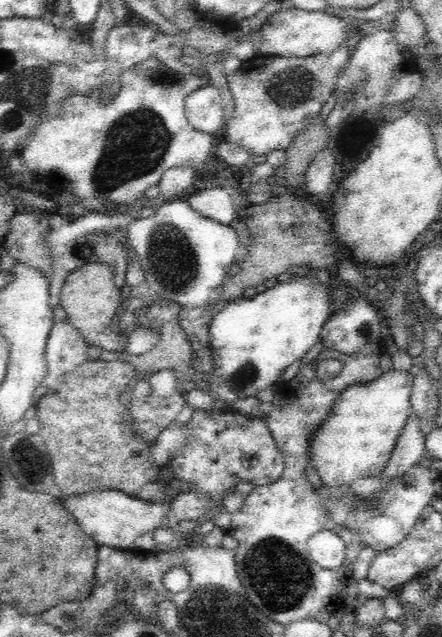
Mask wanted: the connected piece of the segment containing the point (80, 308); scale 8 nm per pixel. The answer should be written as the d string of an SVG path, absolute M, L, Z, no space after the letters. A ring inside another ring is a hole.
M96 262L80 266L67 277L59 303L88 345L116 352L127 348L128 331L119 330L116 322L116 310L121 308L123 301L120 288L113 281L110 267Z

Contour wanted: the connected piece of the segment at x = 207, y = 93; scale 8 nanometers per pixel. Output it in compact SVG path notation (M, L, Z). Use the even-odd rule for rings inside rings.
M207 81L184 100L184 110L190 126L213 136L223 132L222 97L216 87Z

